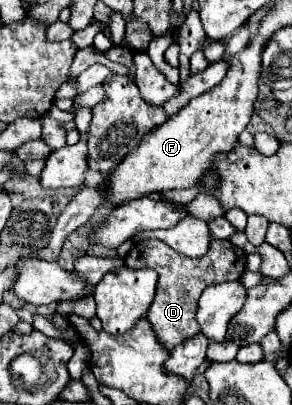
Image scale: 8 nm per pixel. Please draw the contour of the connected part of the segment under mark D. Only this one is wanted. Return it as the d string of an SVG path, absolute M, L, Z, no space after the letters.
M142 240L134 244L124 262L132 268L154 268L158 272L158 288L156 298L148 310L148 320L162 344L172 350L180 342L196 336L200 332L200 324L196 322L196 304L202 292L220 282L238 280L246 266L246 252L234 246L230 240L212 240L210 250L202 258L188 258L174 252L170 246L160 240Z

